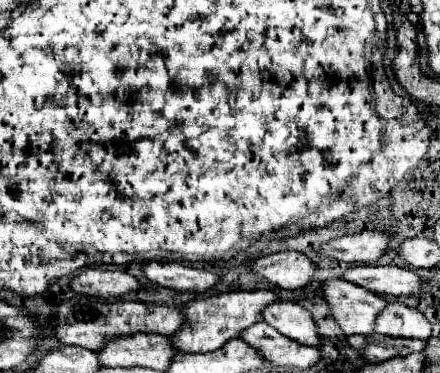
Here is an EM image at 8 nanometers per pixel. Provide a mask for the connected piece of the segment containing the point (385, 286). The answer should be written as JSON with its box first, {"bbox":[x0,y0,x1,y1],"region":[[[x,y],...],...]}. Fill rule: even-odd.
{"bbox":[344,266,422,296],"region":[[[356,266],[346,270],[344,280],[364,286],[366,290],[380,294],[380,296],[416,296],[422,292],[420,276],[402,266]]]}

